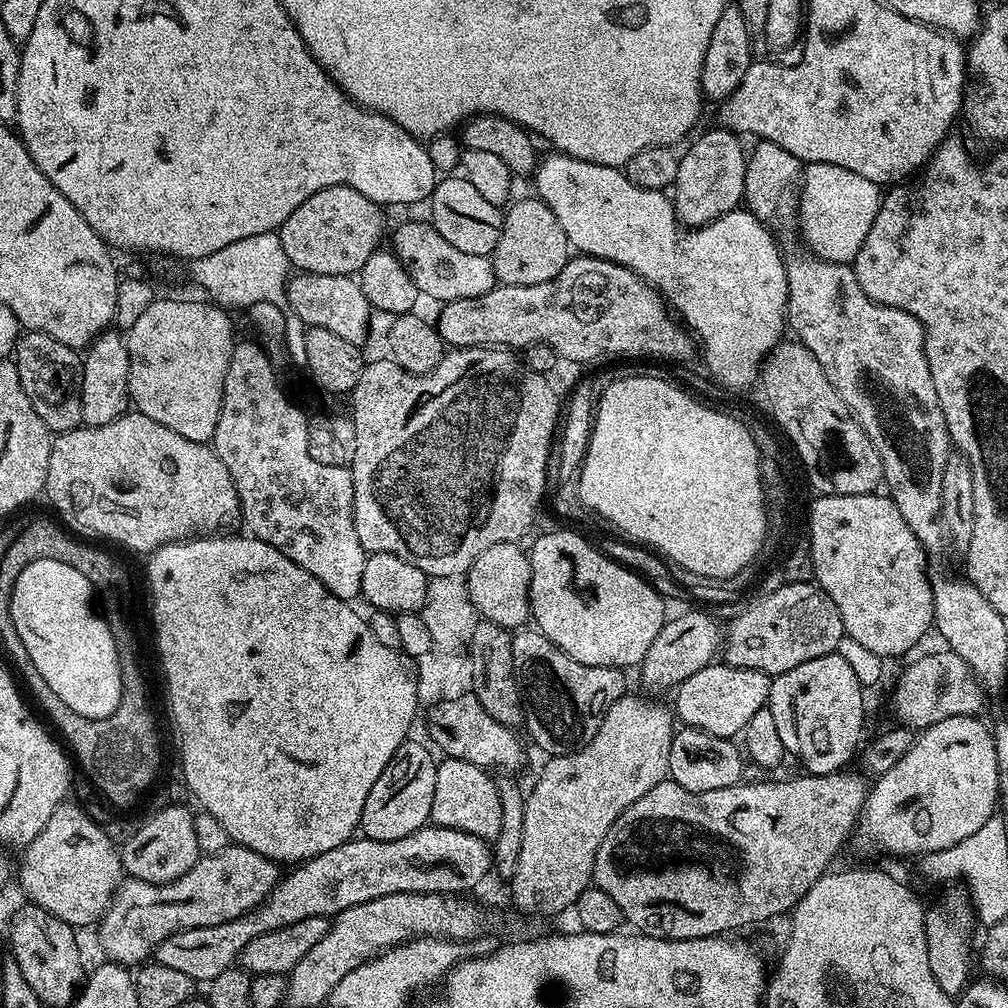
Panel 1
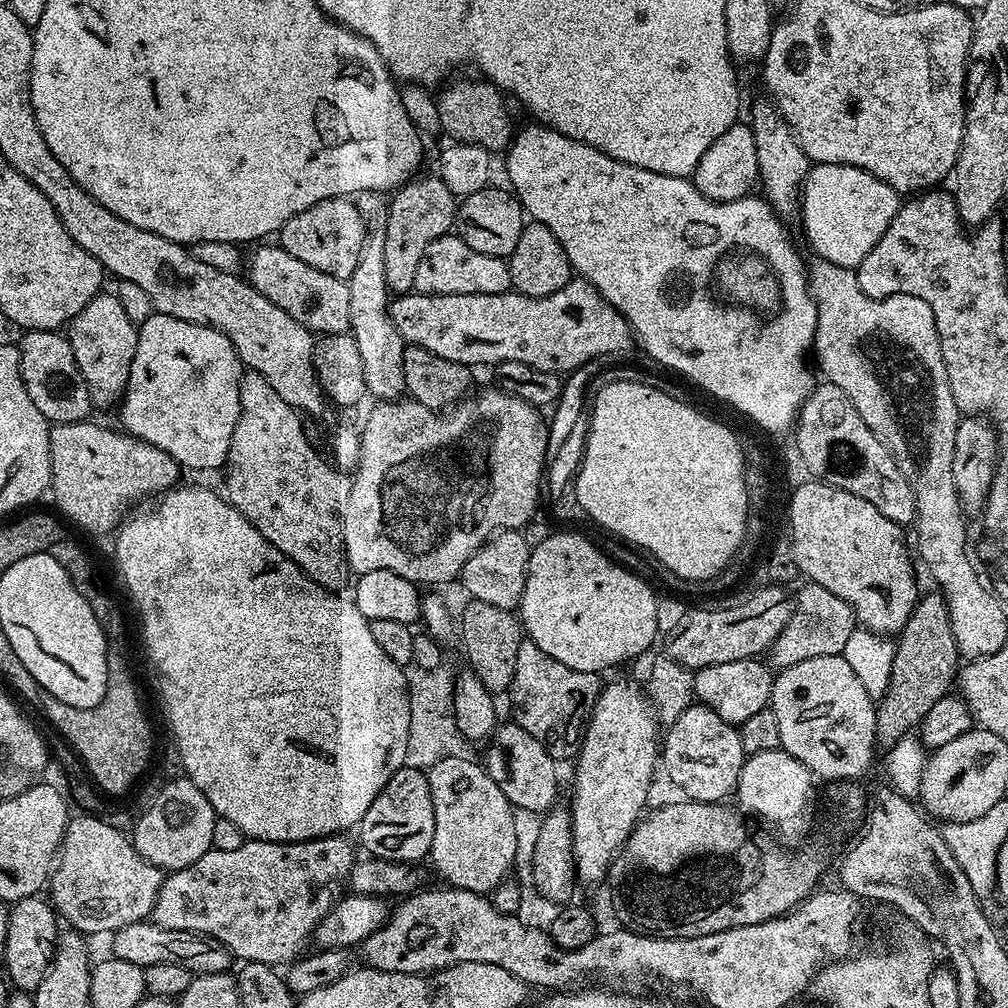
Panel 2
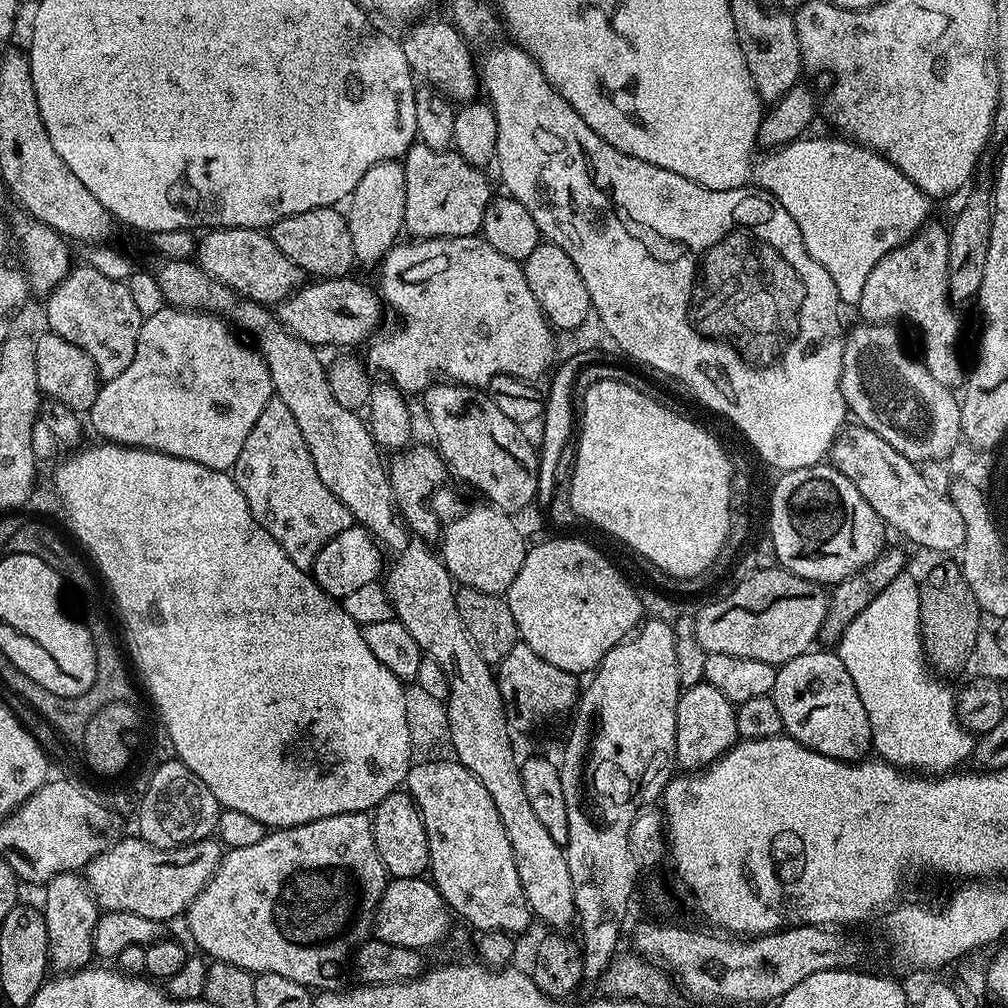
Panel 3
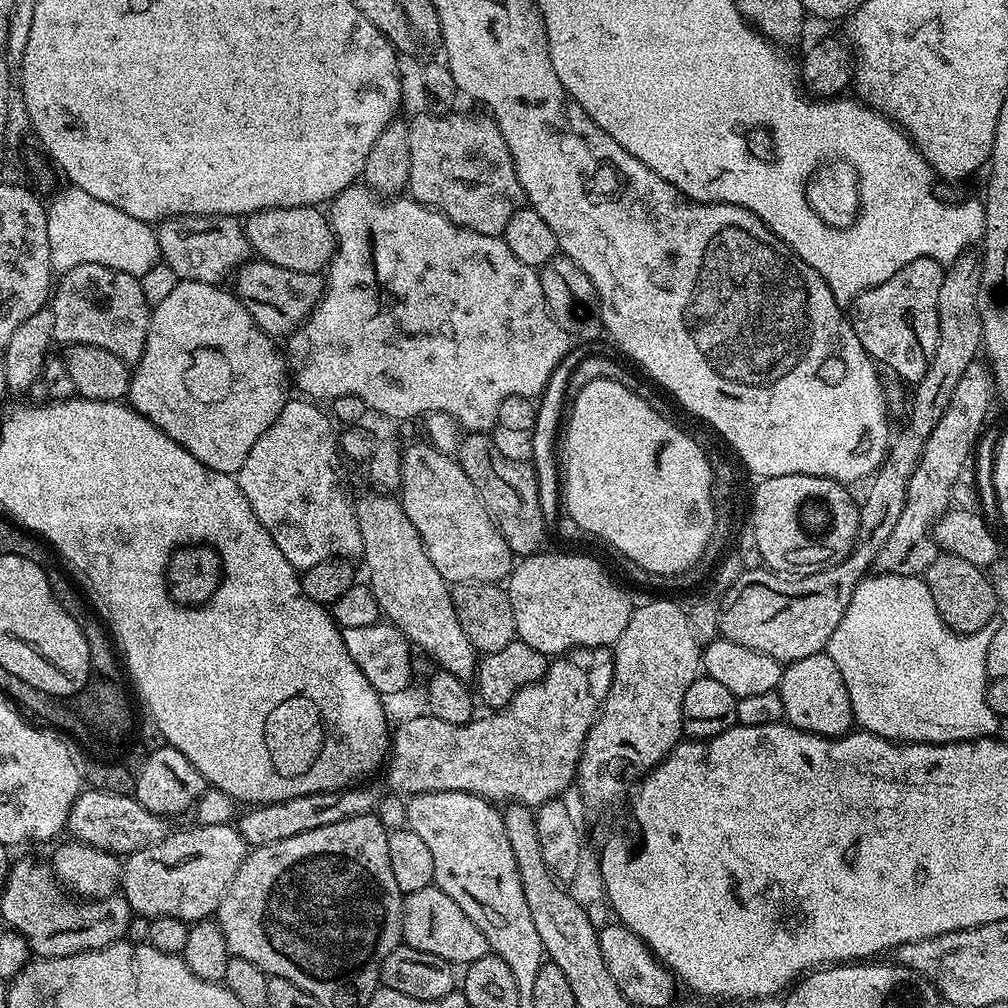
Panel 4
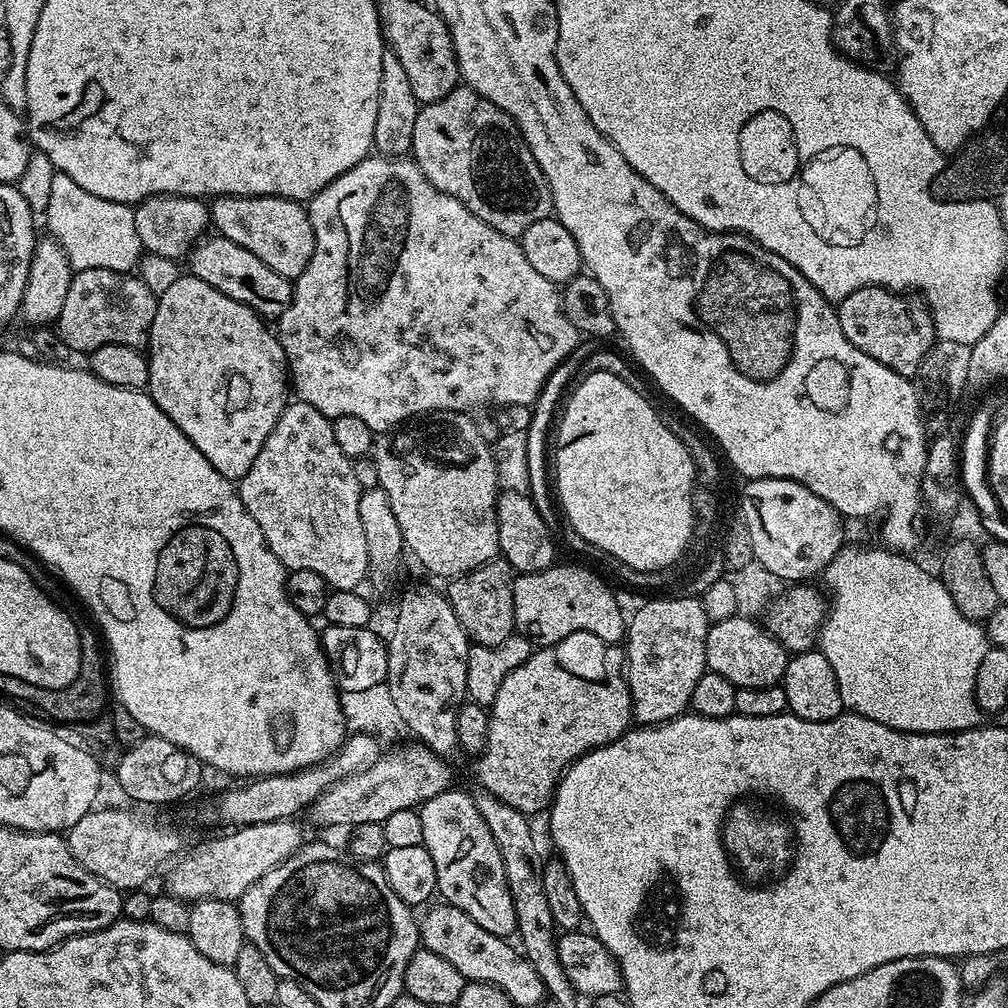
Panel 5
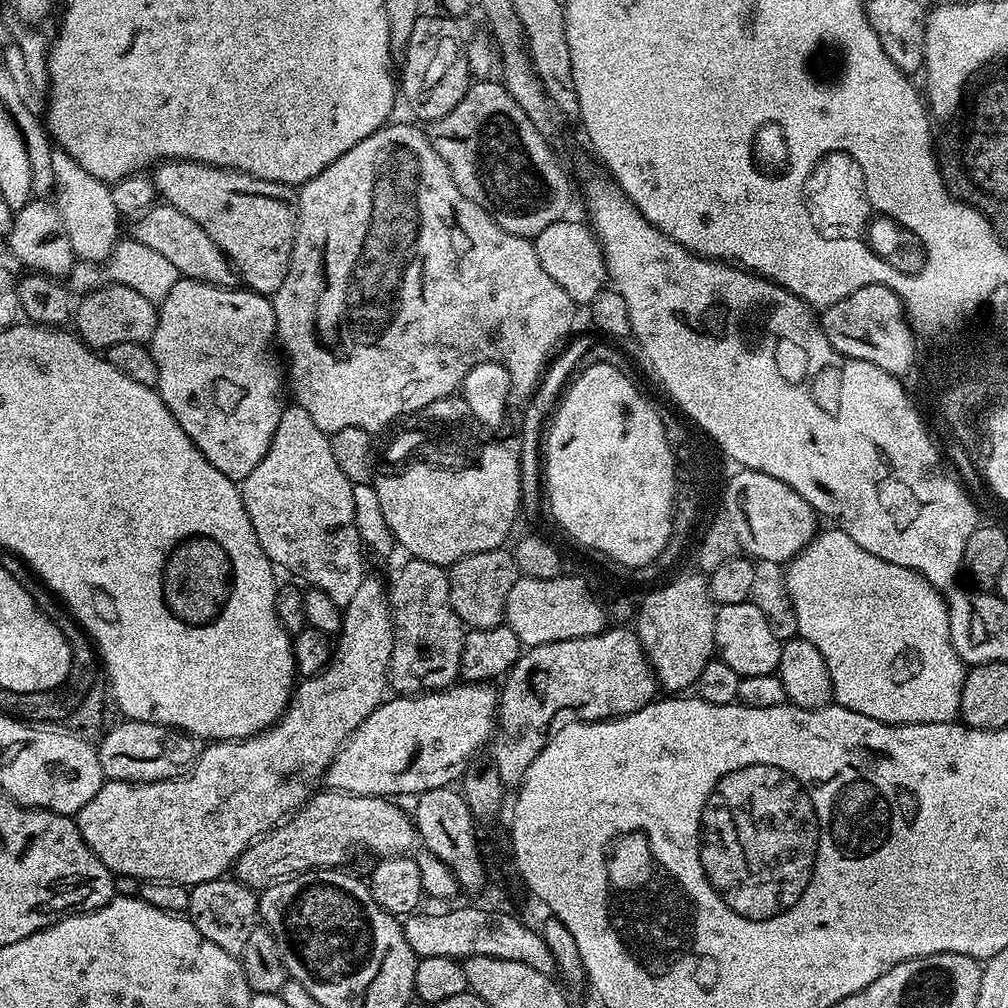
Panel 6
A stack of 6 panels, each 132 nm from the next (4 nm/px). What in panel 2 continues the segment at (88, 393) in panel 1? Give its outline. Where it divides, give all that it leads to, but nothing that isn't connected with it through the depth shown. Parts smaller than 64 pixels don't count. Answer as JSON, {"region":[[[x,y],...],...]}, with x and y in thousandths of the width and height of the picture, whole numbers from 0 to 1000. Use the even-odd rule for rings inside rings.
{"region":[[[100,292],[85,300],[79,311],[65,322],[65,332],[87,384],[92,406],[118,402],[123,396],[139,331],[137,323],[122,310],[117,296],[113,292]]]}

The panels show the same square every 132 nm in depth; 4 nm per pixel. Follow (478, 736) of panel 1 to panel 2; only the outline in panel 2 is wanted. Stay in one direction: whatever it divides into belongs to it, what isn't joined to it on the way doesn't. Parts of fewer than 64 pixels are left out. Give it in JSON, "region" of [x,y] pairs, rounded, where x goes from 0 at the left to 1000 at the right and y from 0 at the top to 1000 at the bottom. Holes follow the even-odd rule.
{"region":[[[510,716],[497,717],[491,727],[490,735],[496,742],[488,746],[478,754],[478,760],[494,776],[494,784],[502,788],[502,792],[508,797],[509,803],[520,806],[533,806],[539,808],[549,801],[548,793],[552,790],[552,762],[553,755],[549,754],[548,749],[534,736],[534,732],[529,732],[518,724]]]}

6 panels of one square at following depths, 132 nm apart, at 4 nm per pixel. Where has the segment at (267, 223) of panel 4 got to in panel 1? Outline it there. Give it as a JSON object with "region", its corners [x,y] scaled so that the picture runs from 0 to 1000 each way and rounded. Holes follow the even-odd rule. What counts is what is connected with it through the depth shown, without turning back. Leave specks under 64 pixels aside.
{"region":[[[323,185],[323,188],[315,188],[315,192],[308,192],[284,220],[276,227],[280,240],[280,248],[284,248],[284,256],[291,267],[305,272],[335,272],[336,274],[349,274],[356,271],[358,264],[378,245],[377,237],[381,234],[382,207],[372,202],[363,192],[355,192],[347,185]]]}

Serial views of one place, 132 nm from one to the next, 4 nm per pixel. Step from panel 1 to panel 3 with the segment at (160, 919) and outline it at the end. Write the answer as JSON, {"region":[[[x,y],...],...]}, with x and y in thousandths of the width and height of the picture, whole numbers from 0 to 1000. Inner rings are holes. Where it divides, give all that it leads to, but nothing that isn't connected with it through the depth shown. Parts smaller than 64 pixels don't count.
{"region":[[[344,806],[343,808],[331,808],[327,812],[315,812],[312,815],[304,815],[300,819],[280,821],[267,824],[253,839],[240,839],[239,841],[225,842],[219,848],[218,858],[214,860],[214,866],[208,871],[208,875],[192,891],[192,895],[187,900],[185,914],[194,937],[203,949],[220,955],[230,955],[240,959],[244,963],[257,966],[280,966],[280,970],[288,970],[291,974],[302,976],[311,982],[321,982],[325,976],[337,964],[337,955],[346,951],[347,941],[352,942],[370,928],[373,915],[373,903],[377,900],[377,892],[387,870],[381,863],[381,856],[375,847],[375,839],[371,835],[371,823],[369,812],[363,806]]]}

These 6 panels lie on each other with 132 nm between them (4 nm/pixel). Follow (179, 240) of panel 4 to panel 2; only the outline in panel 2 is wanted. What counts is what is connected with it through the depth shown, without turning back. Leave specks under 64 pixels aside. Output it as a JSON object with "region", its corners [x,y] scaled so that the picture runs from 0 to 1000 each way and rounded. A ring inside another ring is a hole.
{"region":[[[270,240],[251,245],[247,254],[245,251],[246,281],[251,282],[264,296],[268,296],[272,304],[280,304],[280,308],[284,308],[284,312],[288,312],[292,319],[304,323],[311,331],[345,329],[347,288],[344,281],[327,272],[319,272],[319,268],[312,268],[312,264],[304,264],[304,260],[296,260],[292,252],[284,252],[282,246],[266,241]]]}

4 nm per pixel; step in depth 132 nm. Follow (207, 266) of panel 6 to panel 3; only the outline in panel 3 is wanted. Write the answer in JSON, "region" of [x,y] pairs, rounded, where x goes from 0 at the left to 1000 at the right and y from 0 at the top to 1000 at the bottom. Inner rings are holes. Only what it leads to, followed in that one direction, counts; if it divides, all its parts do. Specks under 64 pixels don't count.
{"region":[[[313,276],[299,282],[293,290],[273,303],[274,316],[286,329],[311,343],[334,341],[337,345],[345,345],[348,341],[360,342],[377,321],[379,295],[372,285],[364,286],[349,277]]]}

